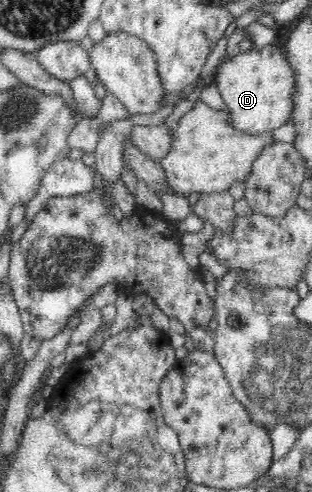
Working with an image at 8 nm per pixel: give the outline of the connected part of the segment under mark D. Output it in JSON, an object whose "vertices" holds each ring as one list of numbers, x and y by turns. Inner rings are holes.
{"vertices":[[269,44,263,48,252,49,222,59,217,73,212,77,225,104,229,124,239,132,262,134,291,121,292,101,290,91,293,90,294,73,286,55]]}

